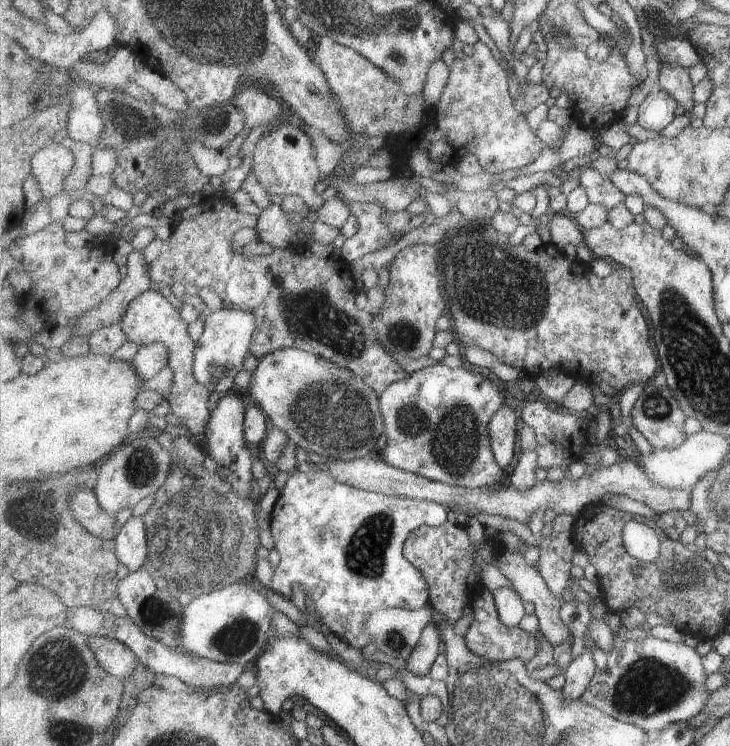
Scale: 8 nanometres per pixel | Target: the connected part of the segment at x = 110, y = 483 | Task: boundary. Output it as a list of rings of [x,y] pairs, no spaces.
[[[144,434],[133,436],[100,466],[100,475],[94,486],[99,504],[112,515],[126,508],[137,506],[143,498],[152,496],[165,484],[167,476],[173,470],[171,453],[155,437]]]

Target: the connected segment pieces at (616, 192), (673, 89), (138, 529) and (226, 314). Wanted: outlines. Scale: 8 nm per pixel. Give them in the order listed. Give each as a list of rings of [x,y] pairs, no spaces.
[[[588,165],[578,168],[574,174],[581,186],[585,187],[591,203],[606,206],[609,210],[619,204],[625,204],[627,195],[615,186],[609,176],[601,176]]]
[[[663,63],[660,64],[659,74],[658,83],[661,84],[662,90],[671,93],[678,104],[685,108],[685,112],[690,112],[696,102],[689,67]]]
[[[131,517],[114,538],[115,550],[119,560],[129,572],[143,569],[149,556],[151,545],[148,543],[148,525],[146,517]]]
[[[223,308],[210,312],[204,320],[204,331],[196,342],[193,374],[211,392],[227,395],[235,386],[237,375],[243,370],[245,358],[251,353],[256,334],[256,316],[249,311]]]

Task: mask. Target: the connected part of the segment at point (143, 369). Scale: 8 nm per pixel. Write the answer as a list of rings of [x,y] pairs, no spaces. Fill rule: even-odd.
[[[158,342],[142,345],[131,363],[139,376],[145,381],[153,378],[155,374],[159,374],[165,366],[169,366],[169,359],[169,347],[165,343]]]

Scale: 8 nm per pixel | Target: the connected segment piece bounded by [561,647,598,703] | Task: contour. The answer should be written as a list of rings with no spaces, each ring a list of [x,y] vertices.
[[[587,647],[579,658],[573,659],[573,662],[565,669],[563,674],[565,684],[561,690],[567,703],[582,698],[597,671],[598,668],[595,666],[595,660],[593,660],[593,652]]]

